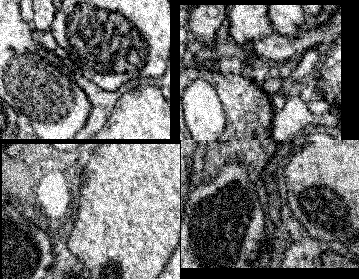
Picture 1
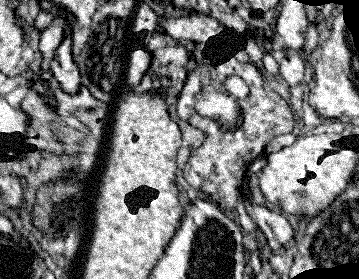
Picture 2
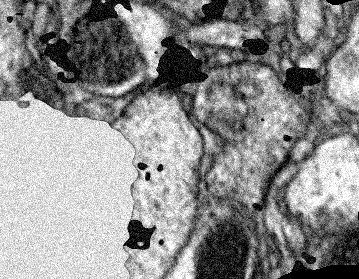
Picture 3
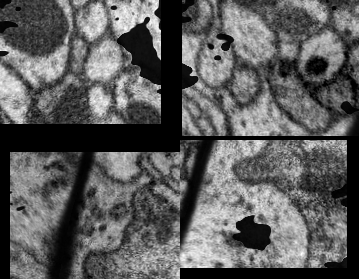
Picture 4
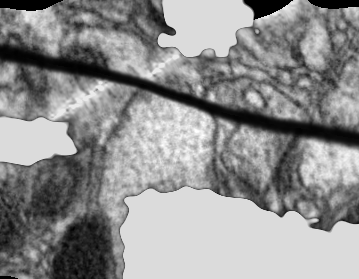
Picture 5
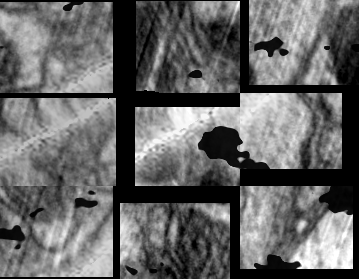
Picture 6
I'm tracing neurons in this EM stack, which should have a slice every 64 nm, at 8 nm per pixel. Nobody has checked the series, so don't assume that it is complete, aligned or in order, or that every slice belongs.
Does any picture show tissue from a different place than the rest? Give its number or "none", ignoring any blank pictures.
4

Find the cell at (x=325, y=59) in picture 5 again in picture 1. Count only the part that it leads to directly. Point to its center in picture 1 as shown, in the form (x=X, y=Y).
(x=286, y=14)

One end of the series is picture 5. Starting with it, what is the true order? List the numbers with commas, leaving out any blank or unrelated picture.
5, 2, 3, 6, 1

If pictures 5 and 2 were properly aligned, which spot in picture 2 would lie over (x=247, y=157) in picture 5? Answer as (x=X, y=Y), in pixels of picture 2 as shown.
(x=208, y=175)

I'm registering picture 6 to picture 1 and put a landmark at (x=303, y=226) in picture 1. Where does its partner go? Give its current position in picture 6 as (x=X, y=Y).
(x=207, y=54)

